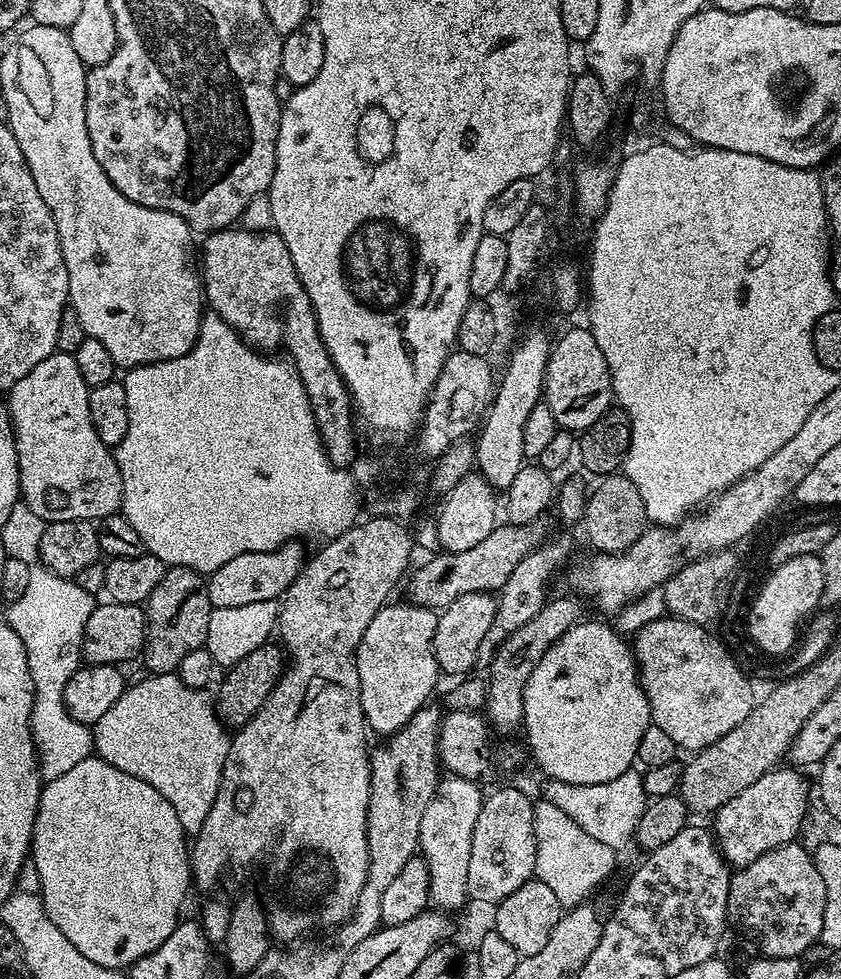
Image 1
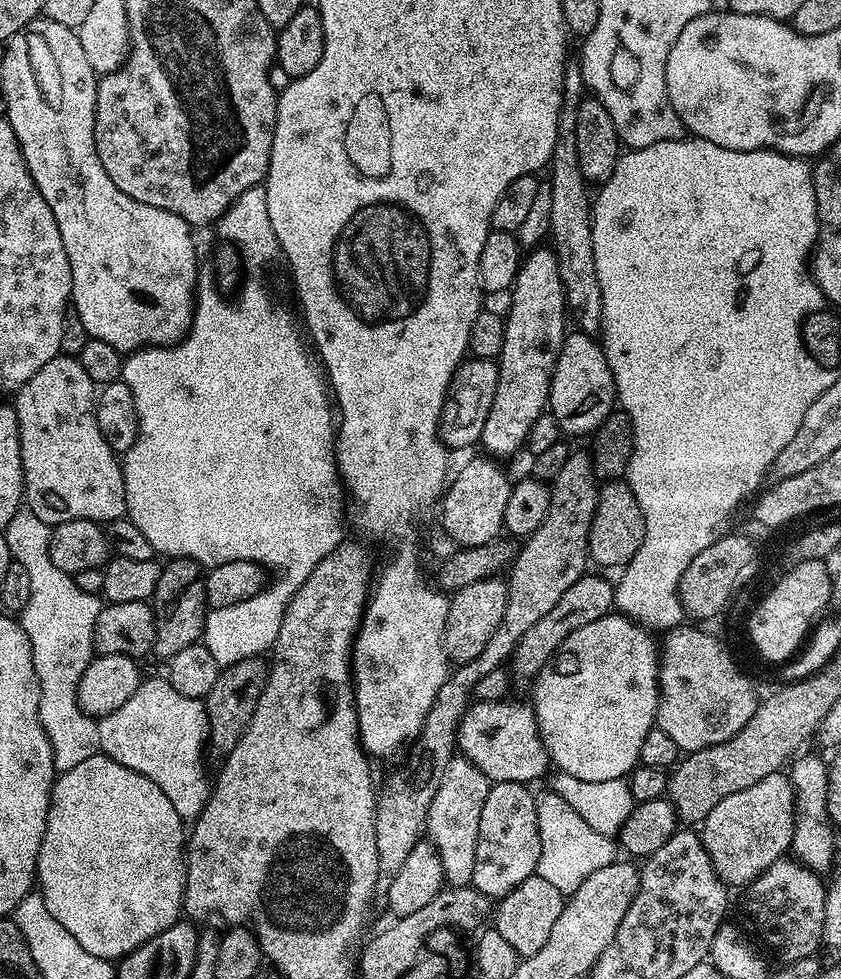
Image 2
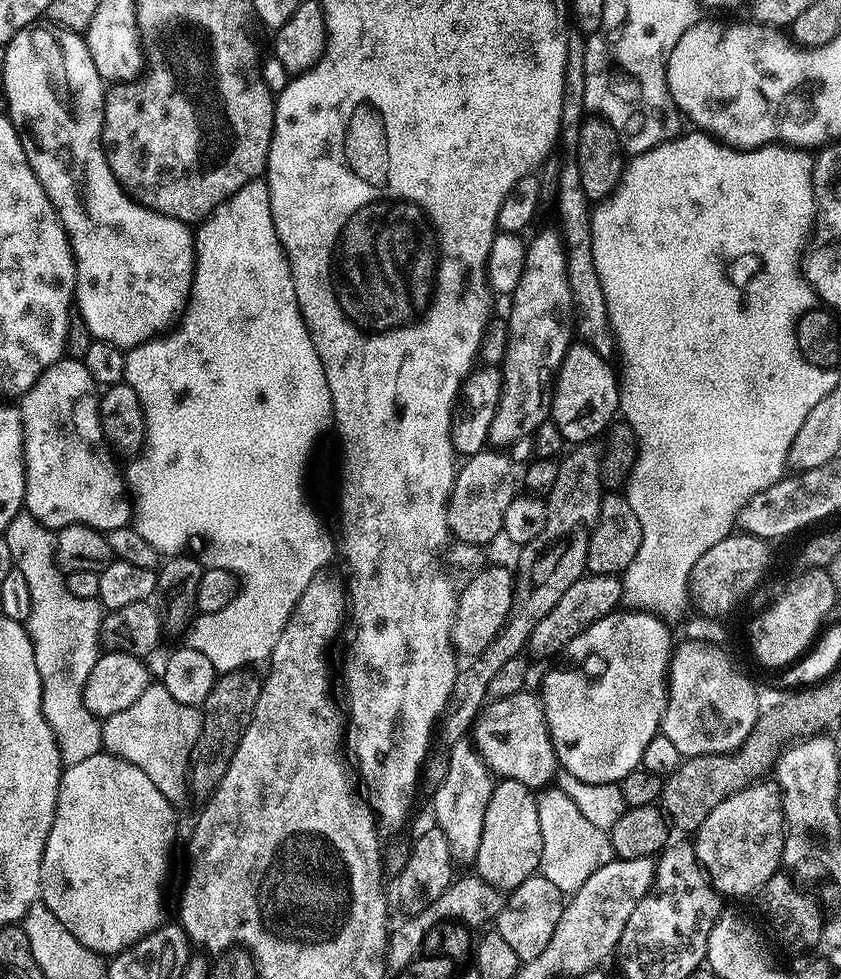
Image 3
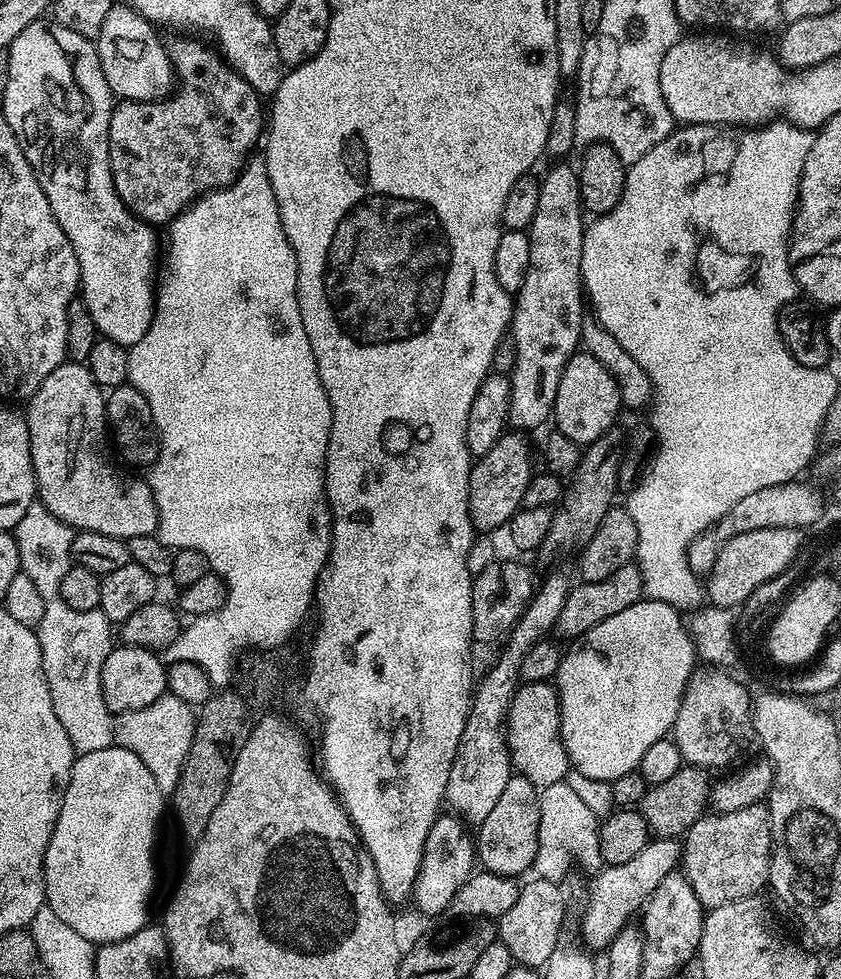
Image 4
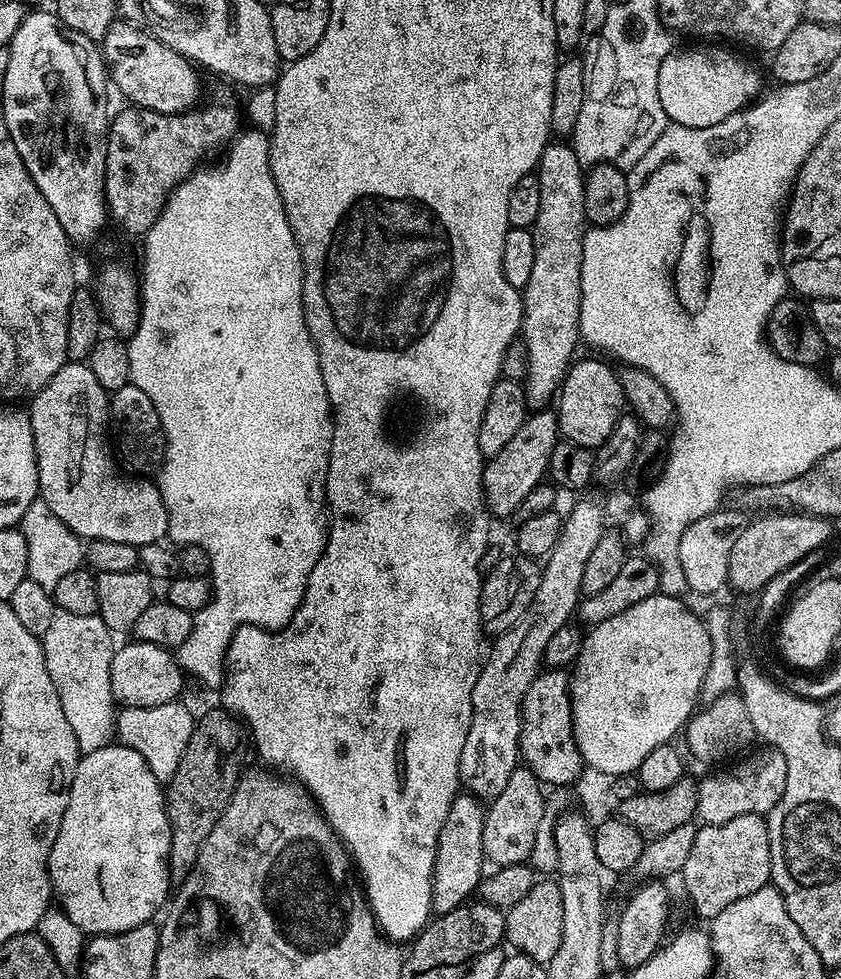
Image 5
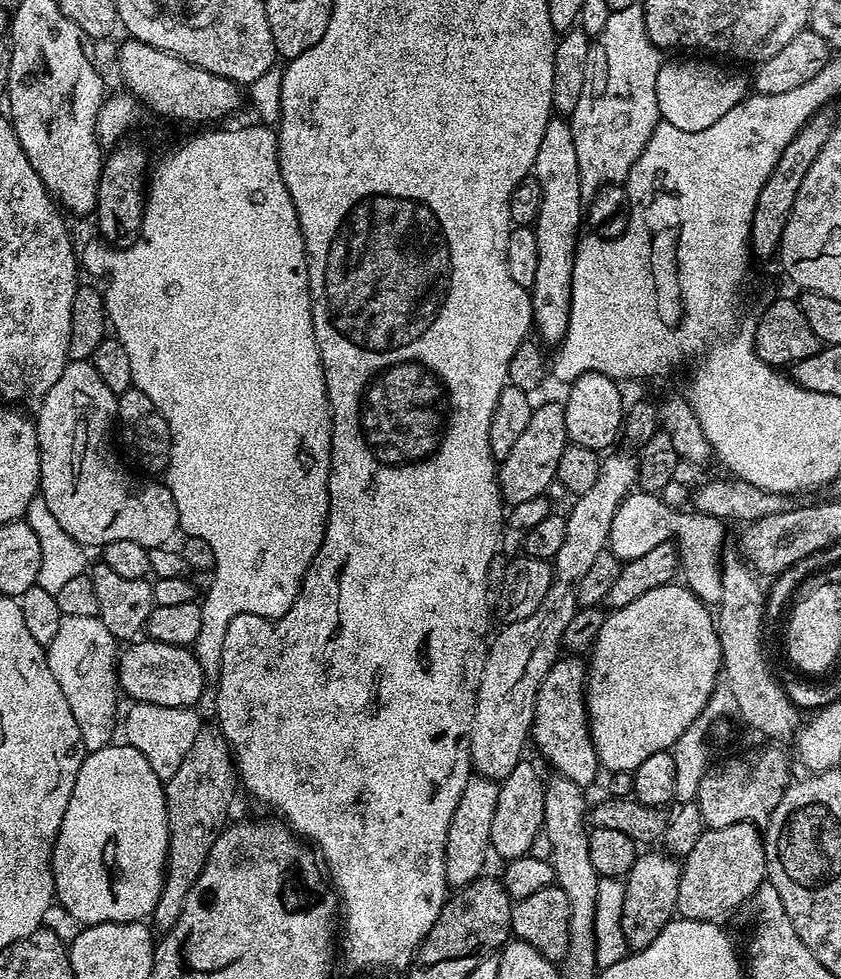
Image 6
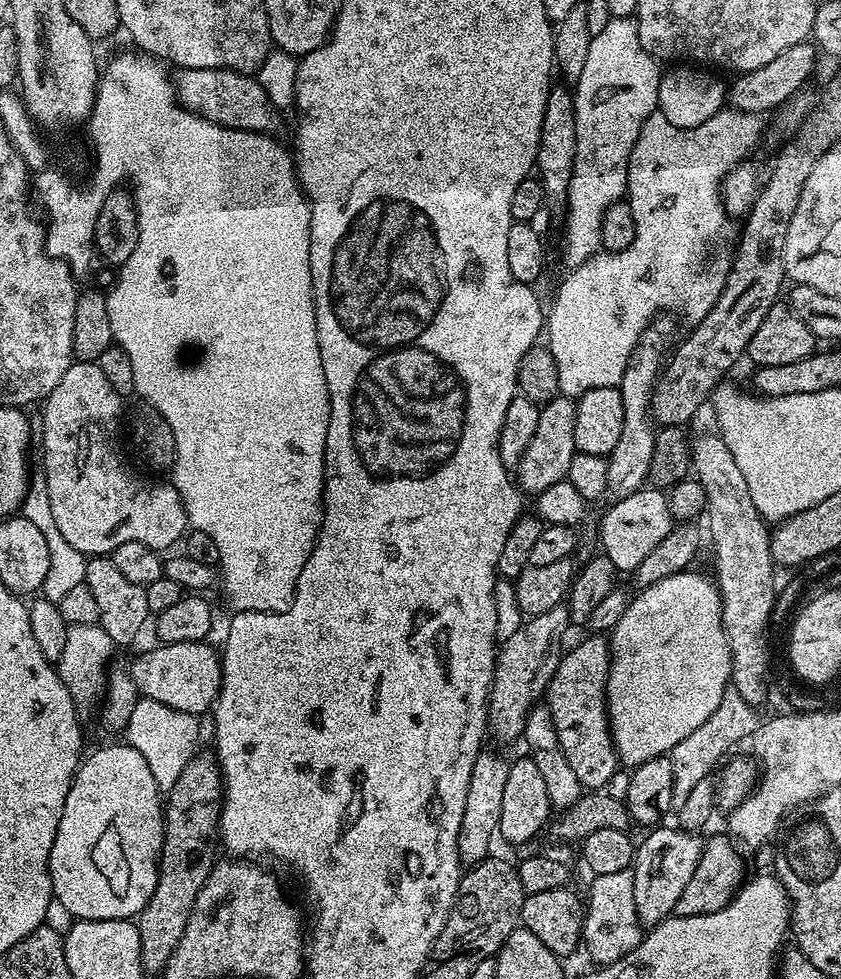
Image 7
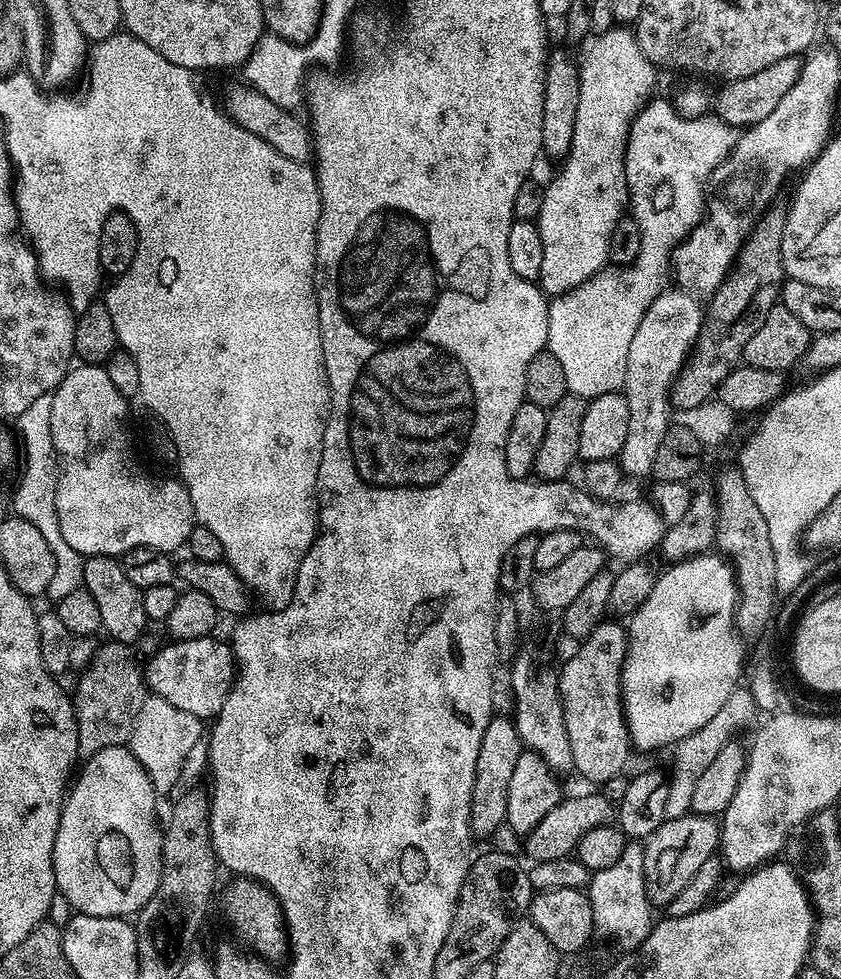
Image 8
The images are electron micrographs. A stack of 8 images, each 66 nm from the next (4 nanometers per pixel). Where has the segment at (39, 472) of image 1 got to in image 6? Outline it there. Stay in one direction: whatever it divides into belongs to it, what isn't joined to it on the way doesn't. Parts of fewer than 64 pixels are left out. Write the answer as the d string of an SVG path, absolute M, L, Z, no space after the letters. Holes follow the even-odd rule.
M72 360L62 370L62 378L58 378L58 382L54 382L54 386L50 386L50 390L39 401L40 413L34 416L36 425L36 437L38 438L38 446L40 447L40 491L39 495L43 496L46 506L50 506L50 514L54 514L58 526L62 526L62 530L66 530L66 534L70 538L74 538L74 542L78 542L82 546L89 549L103 549L104 545L110 542L138 542L144 548L163 548L169 543L168 539L172 535L177 535L180 523L178 522L178 506L174 506L174 494L170 494L167 483L160 484L156 478L144 478L148 480L139 480L136 476L131 476L124 468L119 468L116 464L104 464L103 452L108 448L108 431L114 428L114 421L117 419L116 403L117 393L110 390L110 386L106 386L106 382L102 382L102 378L98 378L98 370L94 370L91 362L86 360Z

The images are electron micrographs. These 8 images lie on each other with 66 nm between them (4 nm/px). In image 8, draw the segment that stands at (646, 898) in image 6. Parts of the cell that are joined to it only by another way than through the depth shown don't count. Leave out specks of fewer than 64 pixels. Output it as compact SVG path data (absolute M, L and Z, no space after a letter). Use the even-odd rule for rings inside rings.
M687 814L673 820L665 819L664 824L658 826L658 830L653 836L648 837L643 847L646 894L649 902L652 906L658 906L658 904L666 906L670 902L674 902L674 898L678 898L678 894L682 894L682 890L686 890L686 882L690 882L690 878L694 878L694 874L698 874L702 862L713 859L717 855L720 847L720 826L713 817L695 814Z

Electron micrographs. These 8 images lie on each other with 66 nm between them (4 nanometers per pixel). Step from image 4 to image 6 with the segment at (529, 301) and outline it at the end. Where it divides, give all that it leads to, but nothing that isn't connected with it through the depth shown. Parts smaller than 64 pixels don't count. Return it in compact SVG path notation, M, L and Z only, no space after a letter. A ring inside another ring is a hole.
M553 118L546 122L546 131L538 145L538 158L534 158L531 175L542 186L542 210L538 210L534 225L538 238L538 270L530 289L532 323L535 335L540 335L539 339L545 345L556 346L564 339L570 322L574 258L576 245L582 239L582 221L586 216L586 198L582 194L578 170L578 150L574 150L572 125L567 119Z

